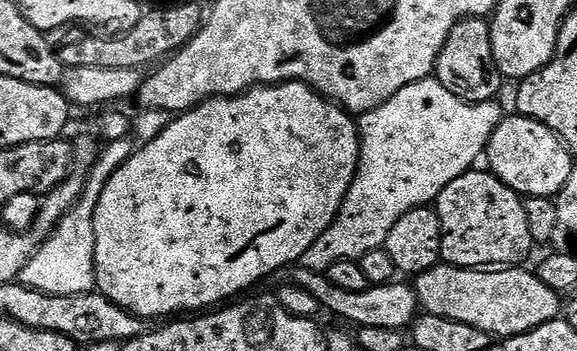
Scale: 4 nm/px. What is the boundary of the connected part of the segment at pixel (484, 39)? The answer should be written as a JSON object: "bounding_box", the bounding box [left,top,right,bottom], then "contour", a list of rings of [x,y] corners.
{"bounding_box":[435,18,502,104],"contour":[[[484,18],[459,20],[442,46],[442,54],[436,60],[435,79],[440,81],[450,94],[462,98],[467,104],[481,104],[487,100],[495,101],[500,92],[502,77],[494,62],[494,46],[489,21]]]}

